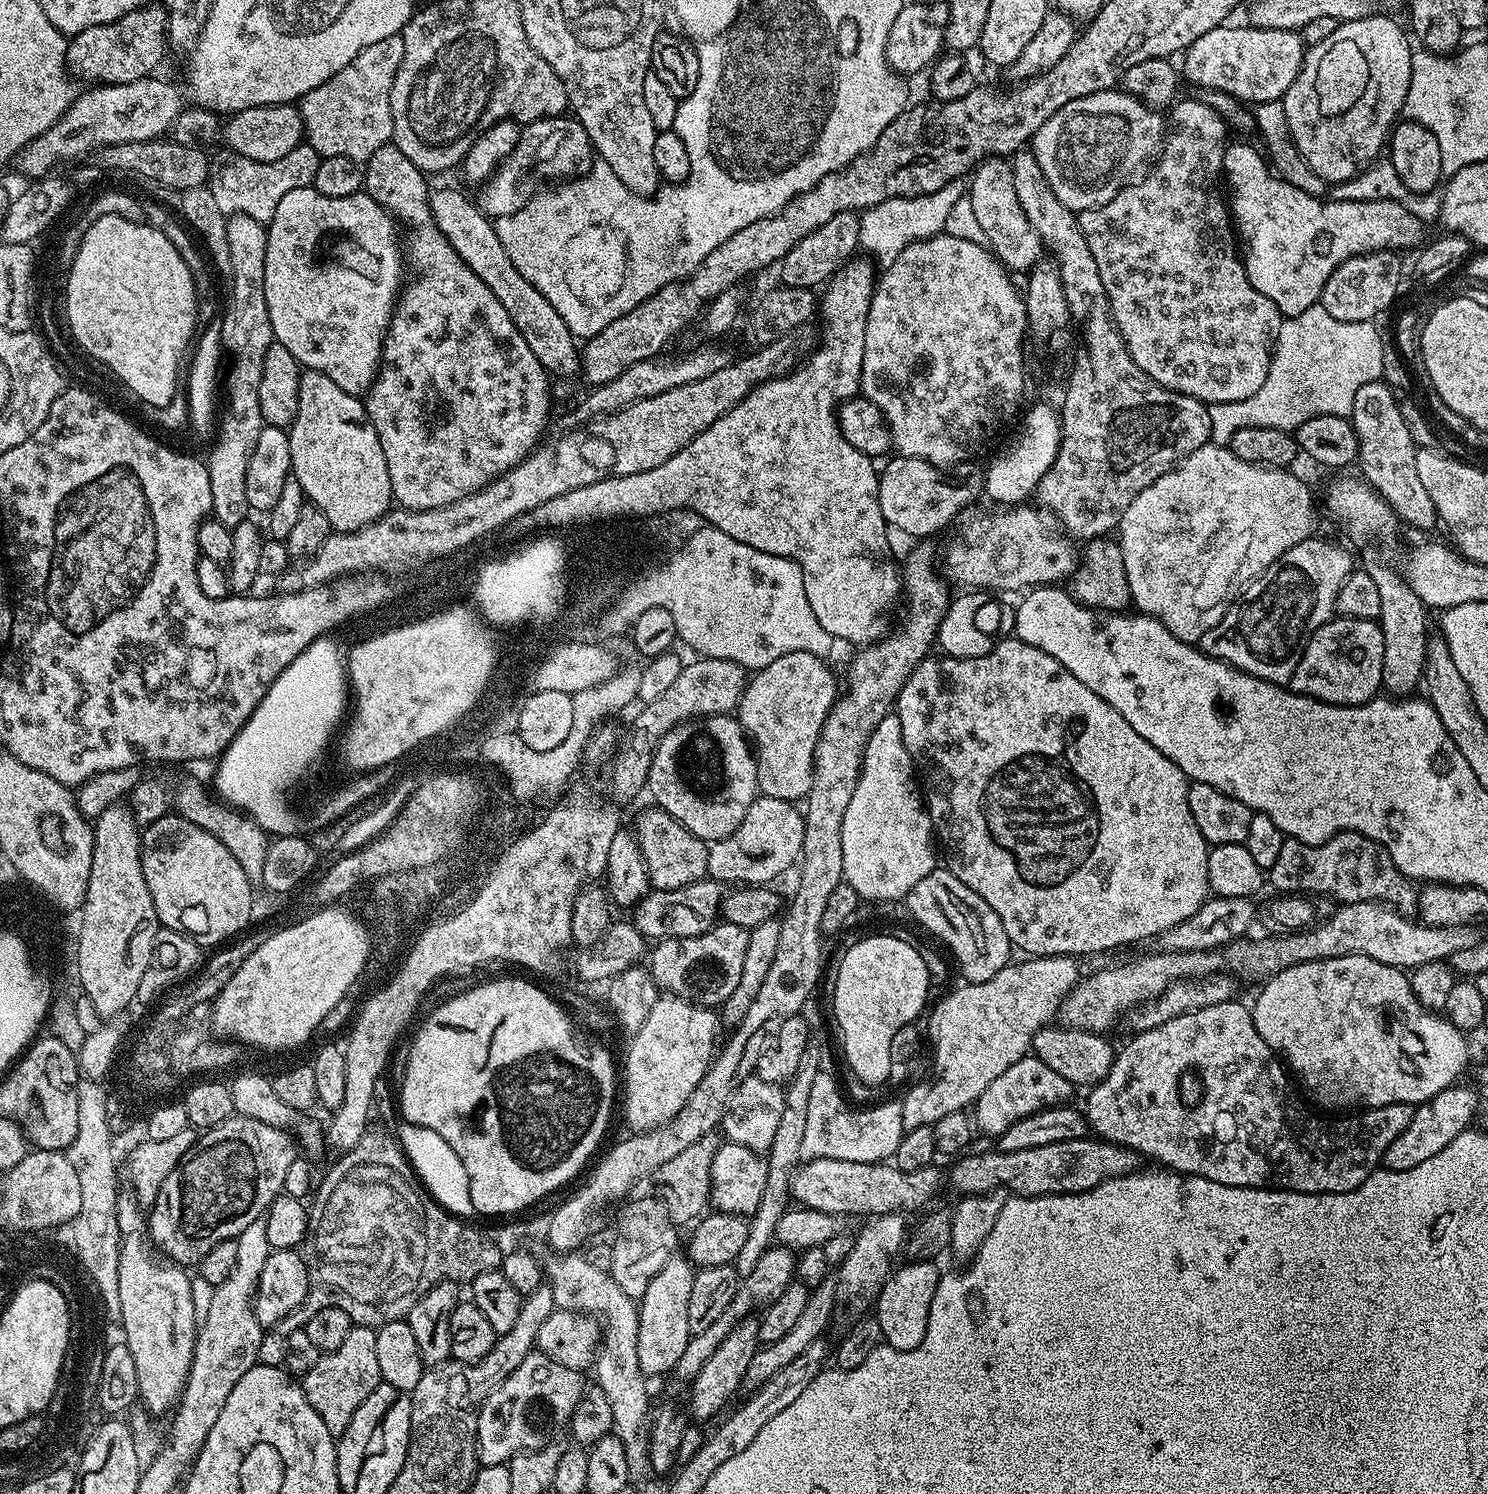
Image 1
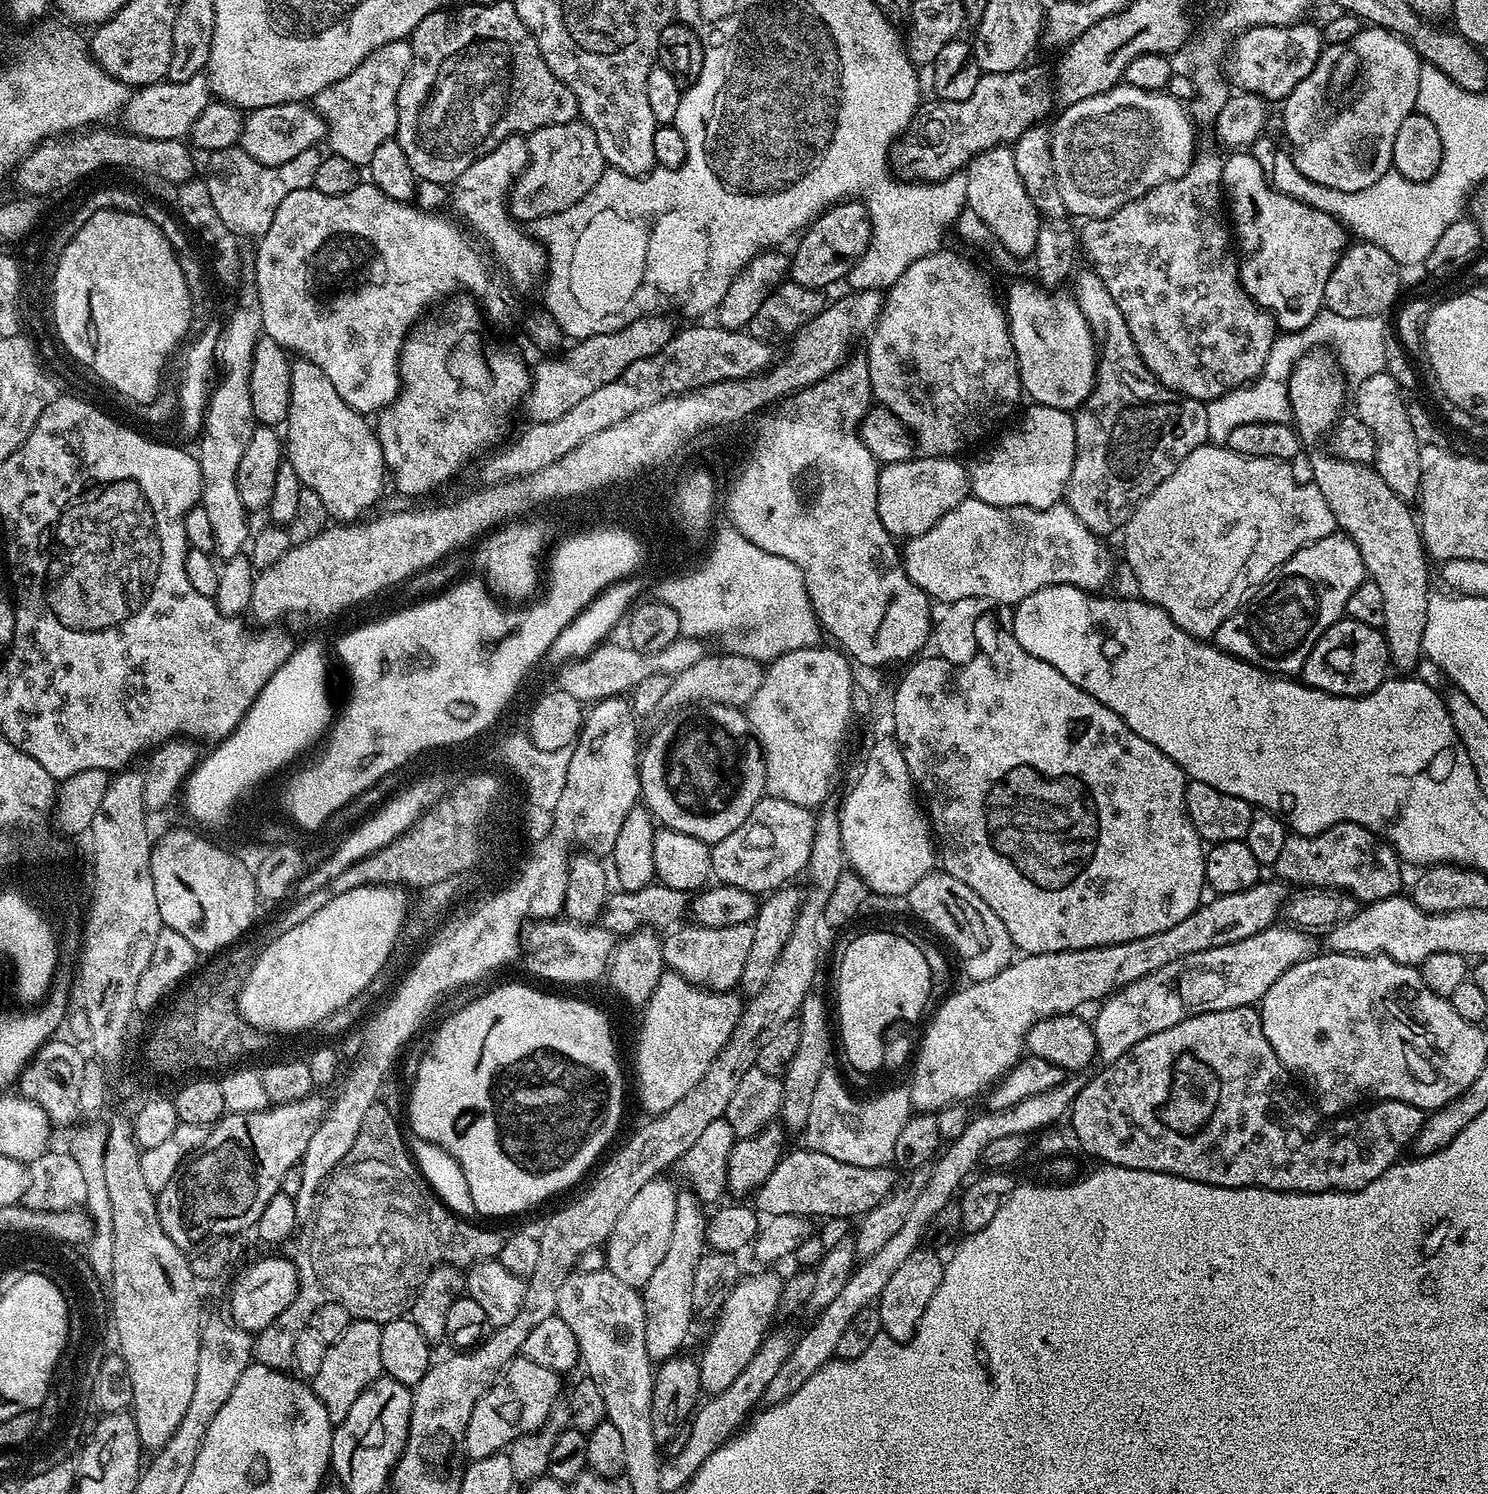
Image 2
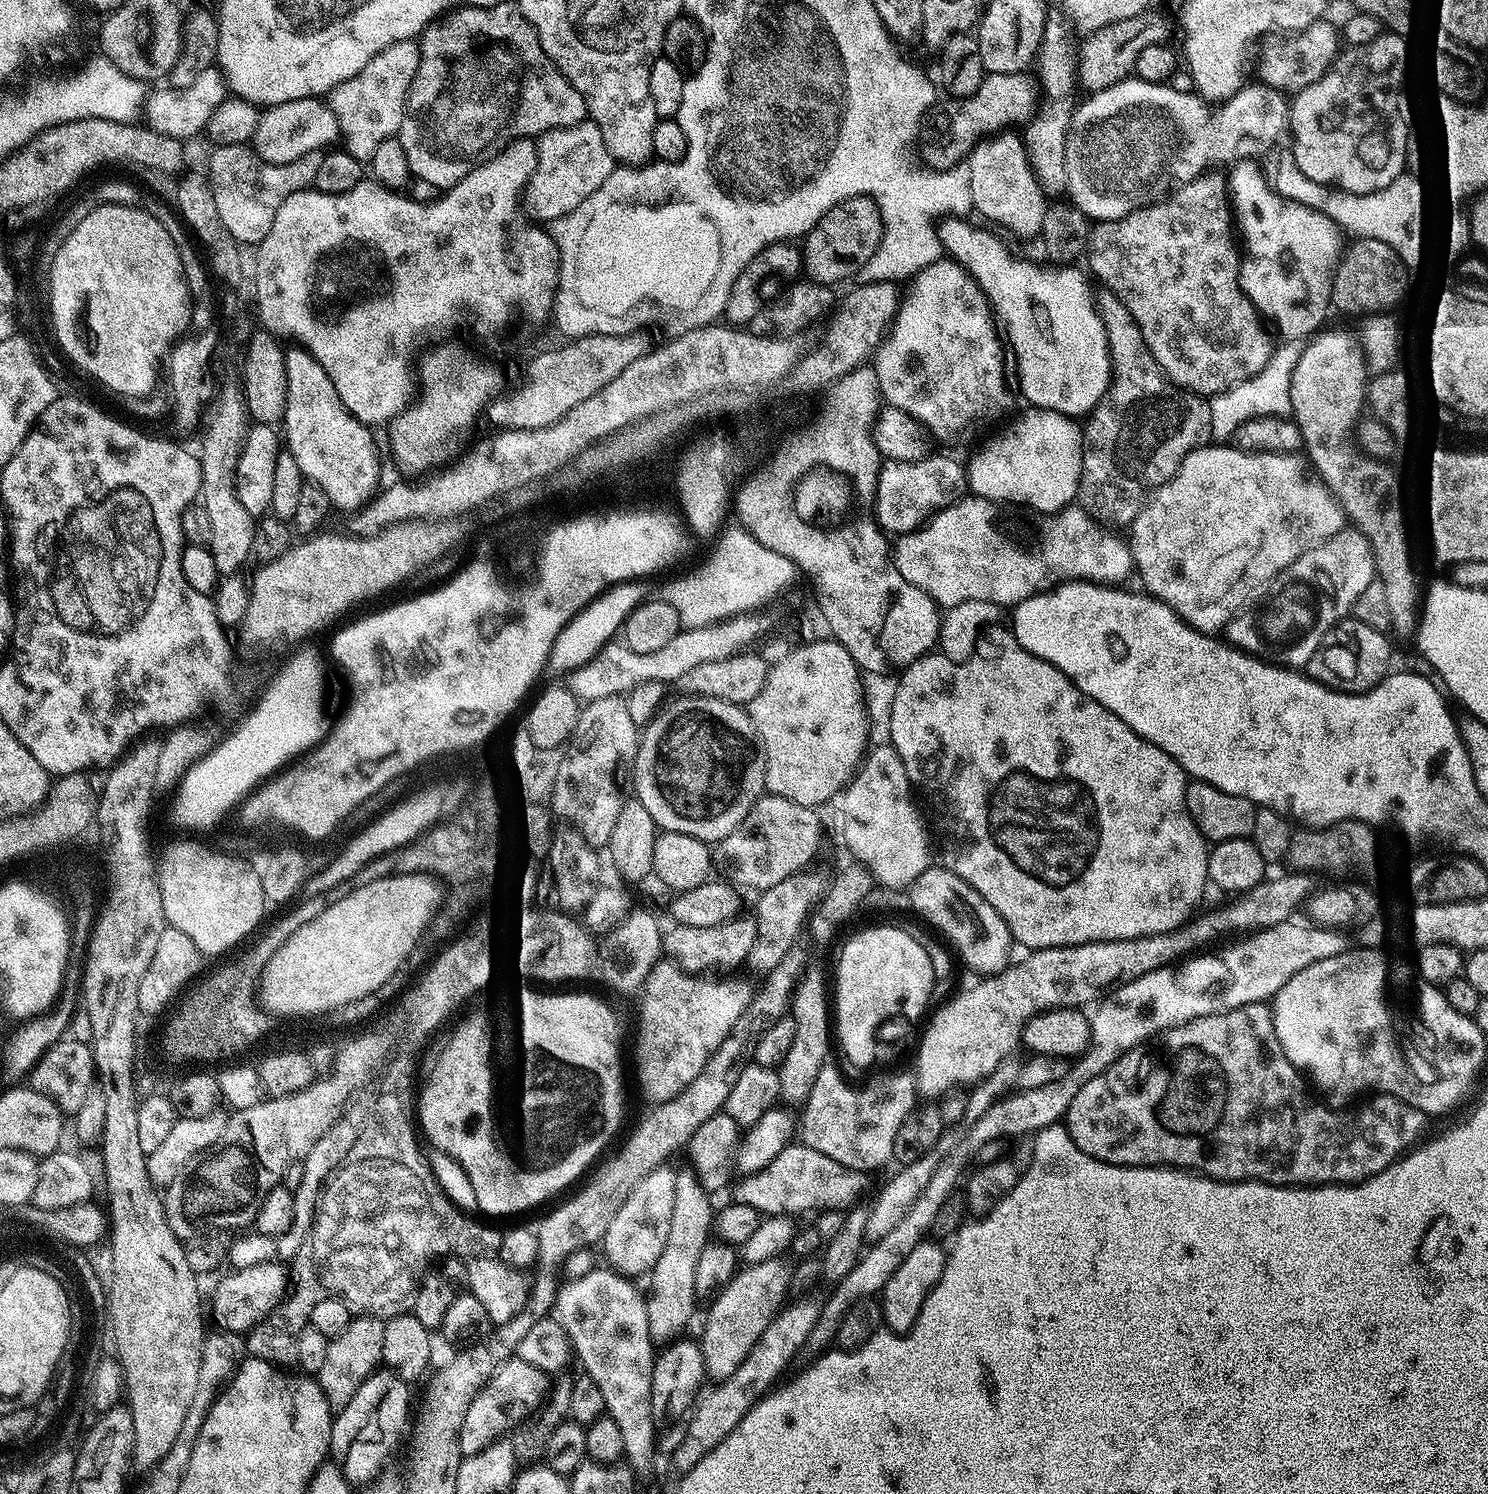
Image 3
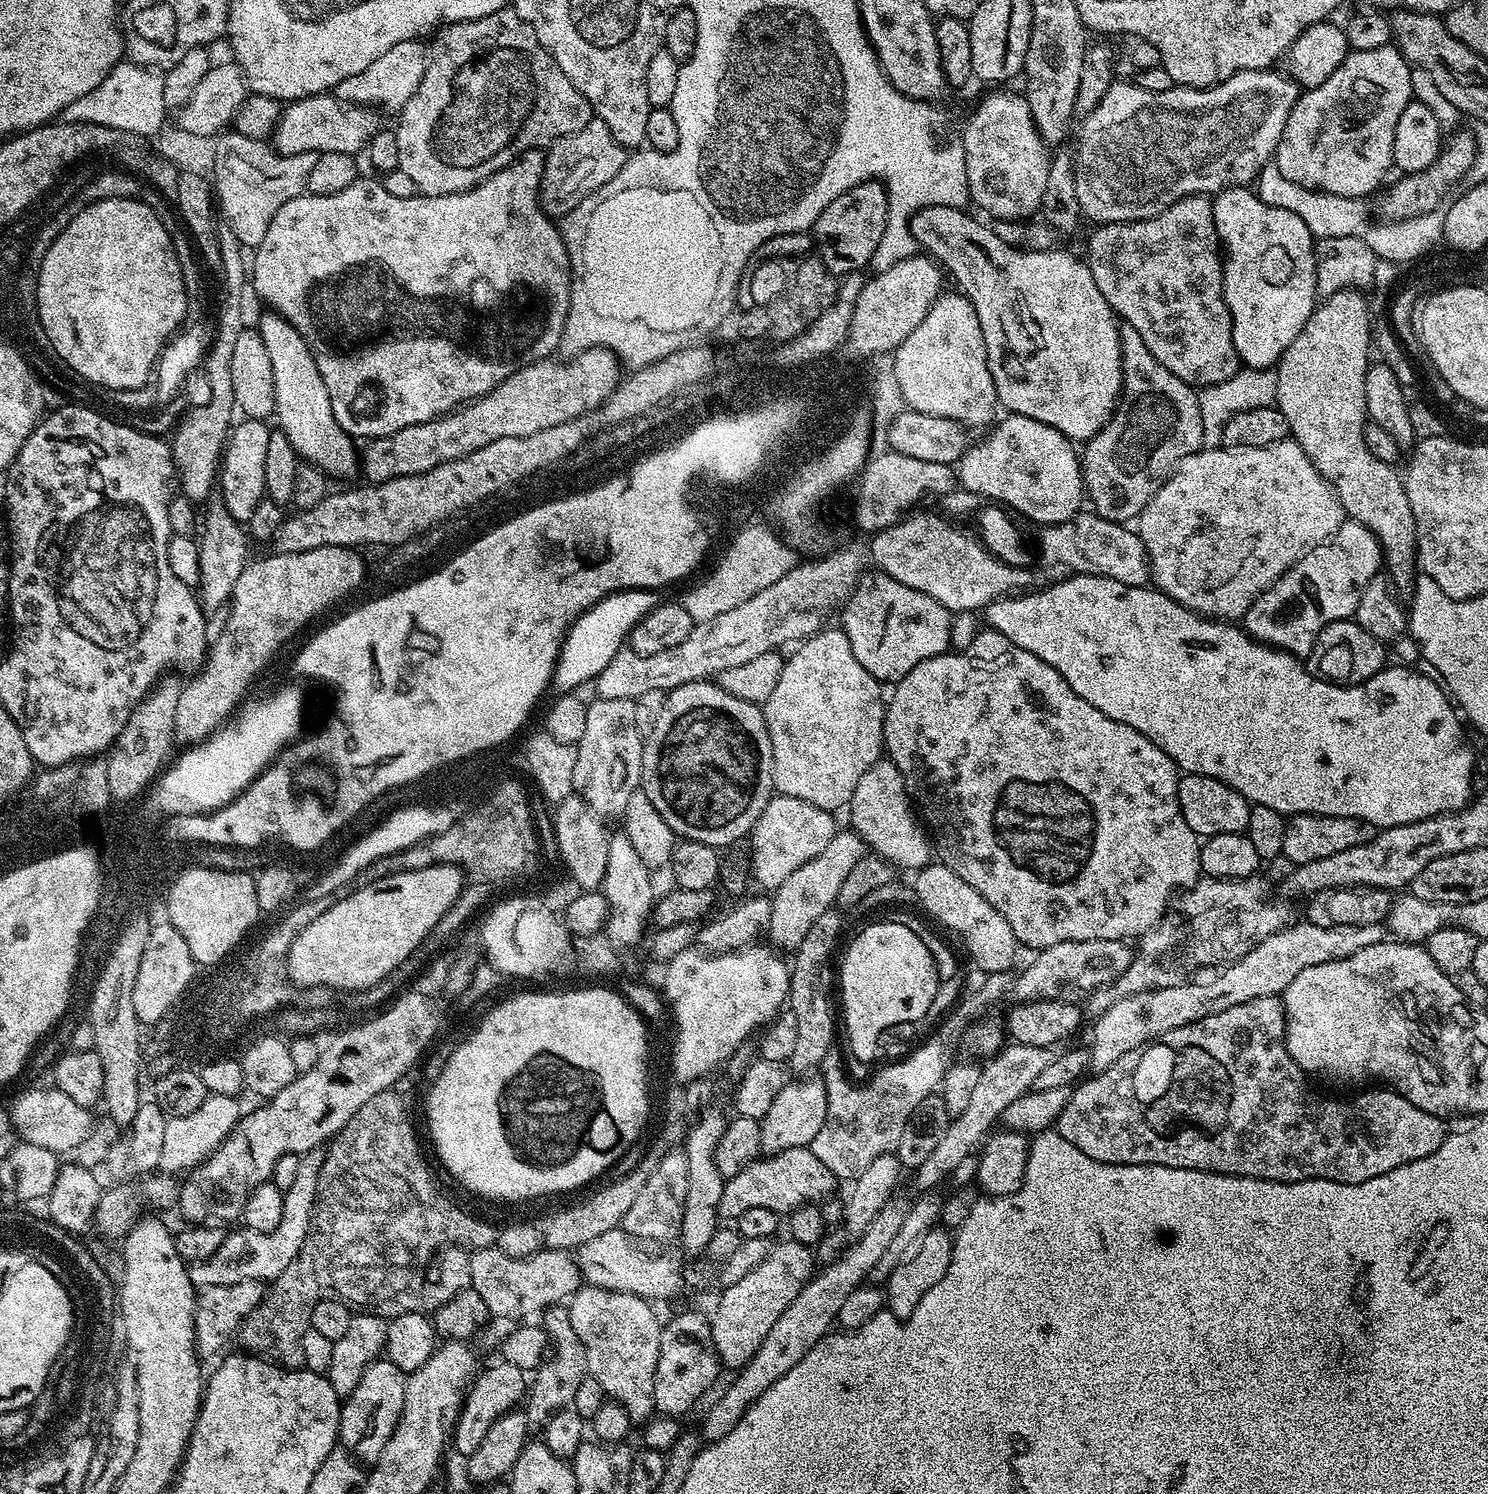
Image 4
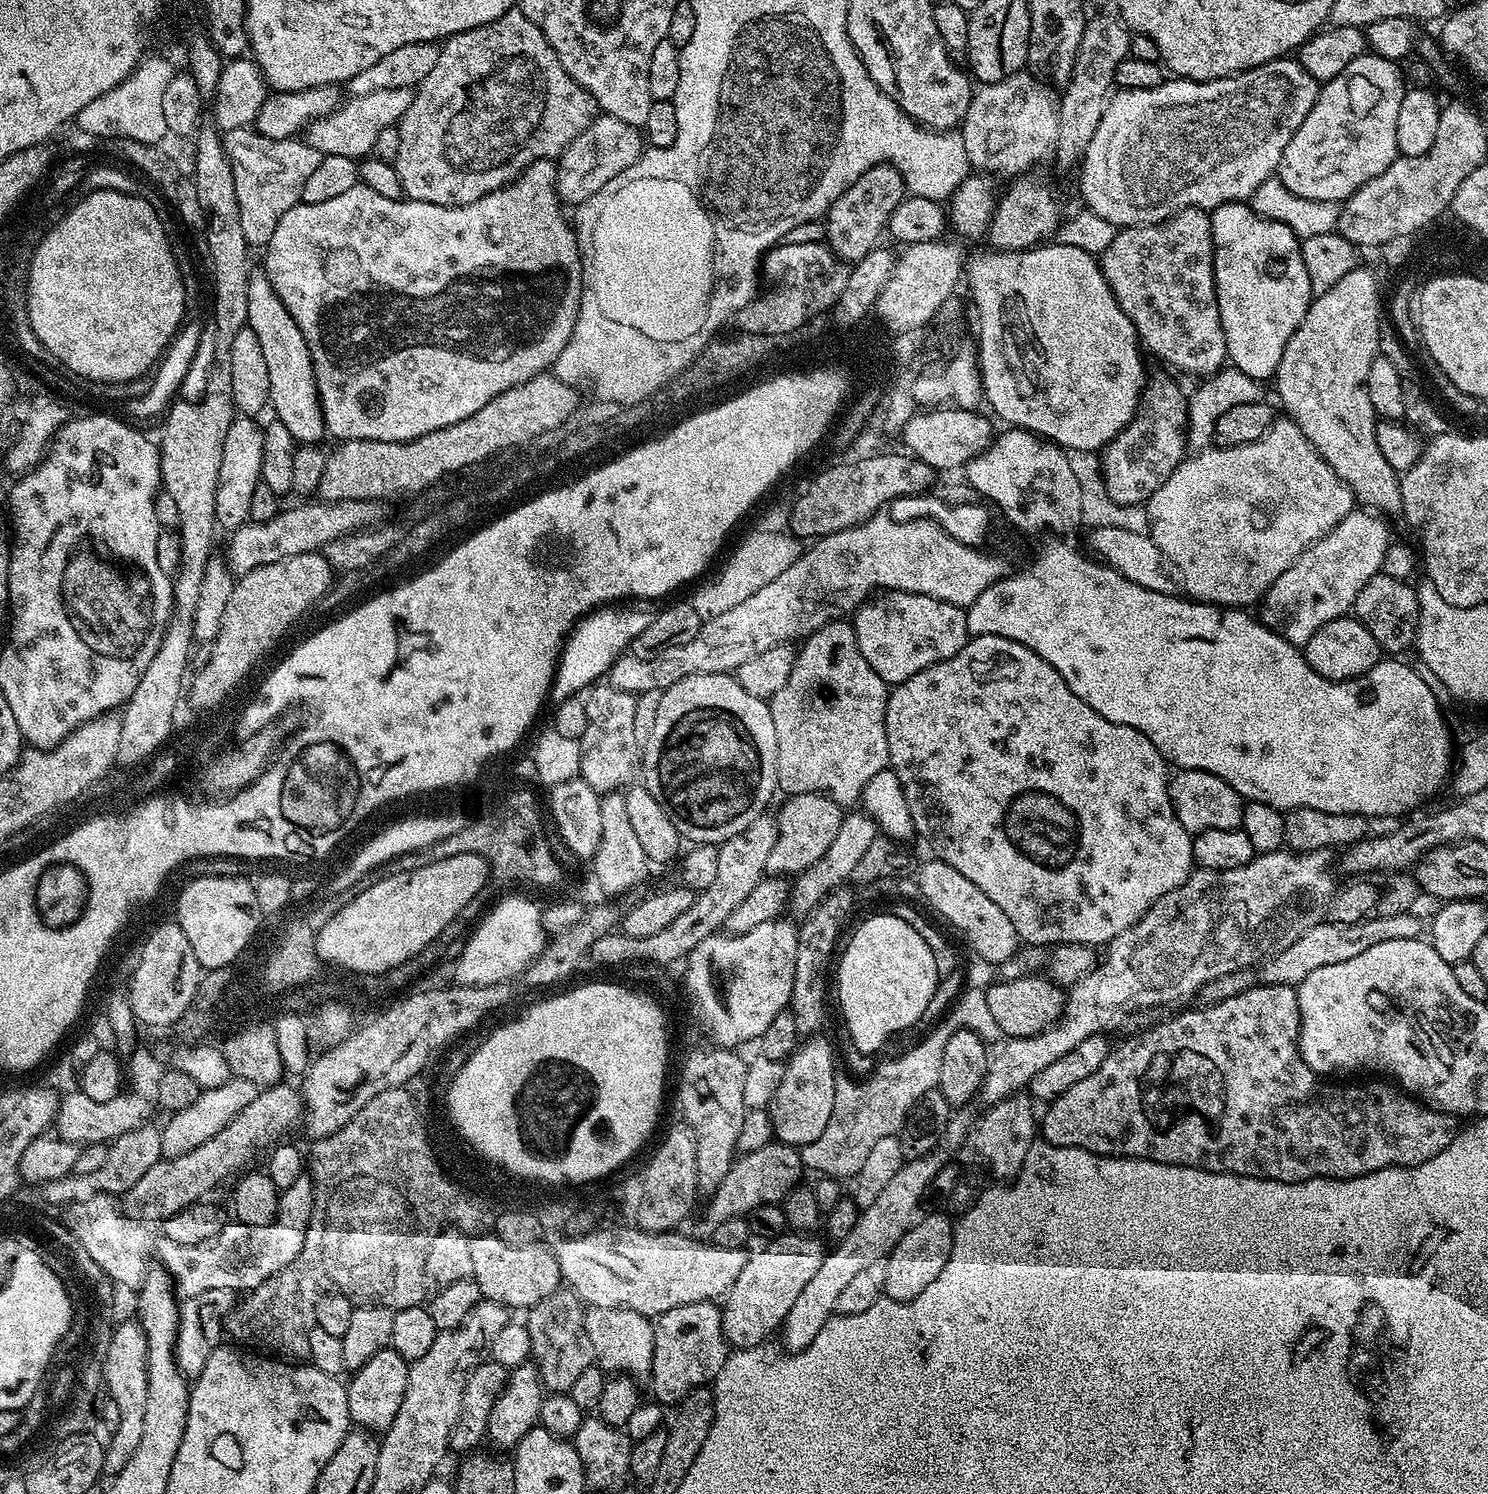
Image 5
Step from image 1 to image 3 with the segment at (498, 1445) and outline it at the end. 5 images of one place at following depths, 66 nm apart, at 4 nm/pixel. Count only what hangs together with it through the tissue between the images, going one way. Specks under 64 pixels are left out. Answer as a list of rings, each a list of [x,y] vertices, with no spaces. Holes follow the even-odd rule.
[[[518,1358],[507,1360],[485,1382],[474,1402],[470,1402],[466,1418],[462,1418],[462,1430],[458,1434],[461,1457],[478,1454],[478,1450],[486,1450],[486,1446],[519,1428],[529,1415],[539,1408],[549,1387],[550,1380],[545,1373]]]

